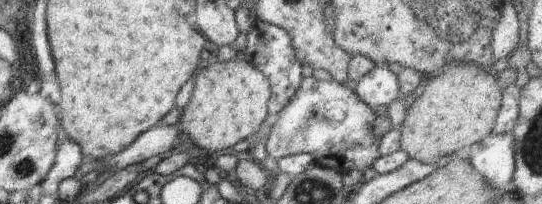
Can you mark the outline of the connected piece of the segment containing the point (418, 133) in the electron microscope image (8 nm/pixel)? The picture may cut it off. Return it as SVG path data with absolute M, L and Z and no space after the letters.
M453 63L451 64L451 67L448 67L448 69L443 71L441 75L437 75L437 77L426 80L424 82L424 87L425 90L423 91L422 95L417 98L417 100L407 110L405 121L399 125L403 139L401 141L402 144L400 146L400 149L407 153L411 160L417 160L424 164L432 164L435 163L439 158L459 153L461 147L471 147L474 143L480 142L489 134L493 133L496 117L499 108L501 107L502 89L500 87L499 81L496 80L495 77L491 76L491 74L489 74L488 69L484 69L483 67L471 63Z

